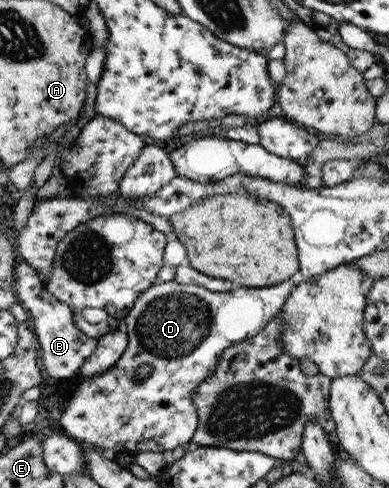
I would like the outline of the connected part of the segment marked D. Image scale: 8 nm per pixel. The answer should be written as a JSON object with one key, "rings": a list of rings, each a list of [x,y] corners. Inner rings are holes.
{"rings":[[[285,280],[265,288],[232,286],[225,291],[211,292],[195,284],[177,284],[175,281],[154,282],[146,288],[126,312],[122,327],[127,344],[115,364],[93,378],[85,378],[76,384],[60,424],[71,439],[97,448],[109,448],[114,453],[165,452],[182,444],[190,444],[198,418],[191,396],[201,380],[209,376],[217,366],[219,354],[239,340],[245,340],[258,332],[277,314],[295,287],[295,280]],[[149,364],[149,375],[133,385],[132,372],[141,365]]]}

